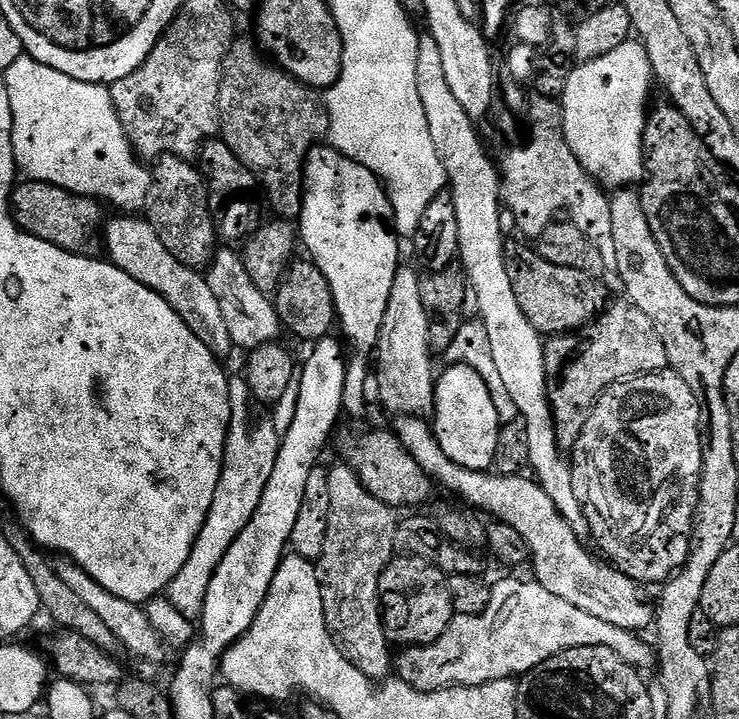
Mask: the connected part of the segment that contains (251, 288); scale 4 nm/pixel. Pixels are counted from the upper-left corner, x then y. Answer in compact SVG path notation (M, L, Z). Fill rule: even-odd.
M221 247L215 253L206 275L210 282L210 290L214 290L214 298L218 298L218 306L222 309L222 316L226 318L226 328L230 330L233 345L237 349L251 350L263 344L279 341L281 339L280 332L282 333L280 315L277 314L275 303L270 299L269 293L258 290L258 286L254 286L254 282L250 282L250 274L246 274L244 257L239 251L231 252L230 249L223 248Z

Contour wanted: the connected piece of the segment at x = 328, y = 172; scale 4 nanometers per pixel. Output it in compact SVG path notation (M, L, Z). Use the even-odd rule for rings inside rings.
M317 146L308 153L304 165L304 188L304 208L298 217L298 228L303 243L305 240L312 244L311 259L322 270L326 282L330 282L336 314L342 328L344 324L343 339L349 345L352 343L360 352L375 353L386 318L386 308L390 306L390 292L394 290L396 272L402 266L400 240L395 236L397 233L393 228L392 198L388 195L388 189L381 184L379 176L331 146Z

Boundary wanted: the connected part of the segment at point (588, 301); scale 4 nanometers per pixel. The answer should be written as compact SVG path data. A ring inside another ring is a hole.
M509 239L504 246L504 257L508 263L508 273L512 275L512 285L516 287L516 297L520 299L520 304L524 308L524 313L531 320L536 331L541 337L551 338L575 333L583 329L585 324L591 324L610 303L608 288L597 277L586 274L582 270L570 270L570 266L554 266L546 262L536 253L535 247L519 244L518 241Z

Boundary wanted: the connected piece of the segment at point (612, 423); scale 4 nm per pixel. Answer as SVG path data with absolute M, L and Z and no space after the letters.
M674 370L647 372L644 376L633 376L631 380L622 380L600 395L599 400L596 401L596 408L590 414L575 448L571 449L570 463L574 486L580 493L580 499L584 505L584 517L588 519L591 539L596 539L595 547L611 561L617 570L626 573L631 580L635 580L641 586L647 586L647 584L660 586L671 580L684 567L684 563L688 561L688 556L692 552L694 525L700 503L700 476L704 472L706 447L705 437L700 437L700 420L702 424L702 400L696 389L691 388Z

